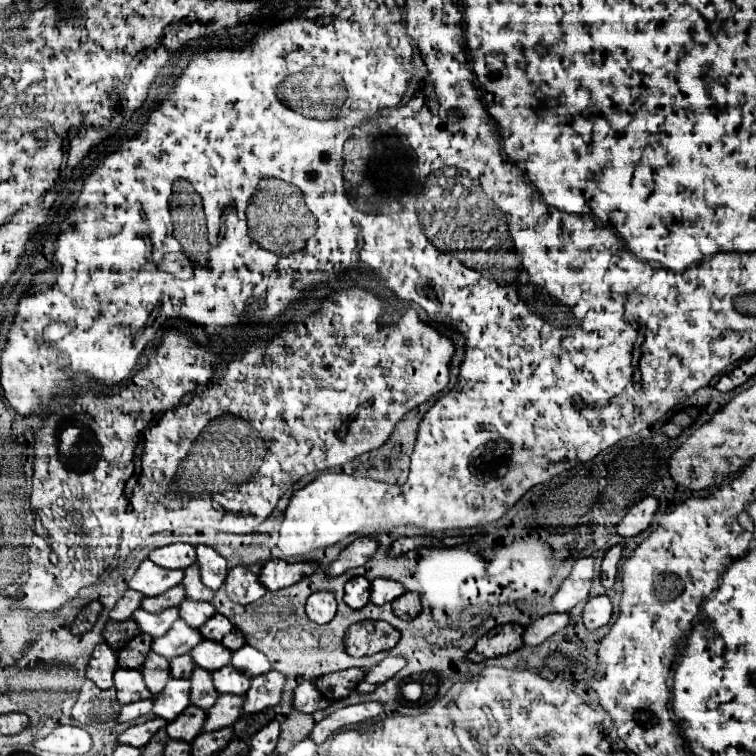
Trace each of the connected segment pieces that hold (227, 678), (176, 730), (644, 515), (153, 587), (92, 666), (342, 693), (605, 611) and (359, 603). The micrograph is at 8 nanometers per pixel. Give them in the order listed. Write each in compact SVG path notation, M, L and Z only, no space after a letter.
M224 666L216 672L212 672L212 678L214 678L216 690L220 694L238 694L238 696L242 696L250 688L250 678L244 676L244 672L232 668L232 666Z
M192 704L184 710L184 716L178 716L176 720L172 720L166 730L170 738L192 742L202 732L204 722L206 722L206 712Z
M646 496L618 522L616 532L624 538L640 534L642 530L646 530L652 524L658 508L660 508L660 500L656 496Z
M144 560L136 570L136 574L130 578L128 586L136 592L142 592L144 596L160 596L162 592L180 584L182 578L184 578L182 570L166 570L152 564L150 560Z
M102 642L102 644L94 650L94 654L92 654L90 662L88 662L86 676L88 676L98 688L108 690L108 688L114 686L112 676L114 676L116 668L118 668L118 658L116 658L114 650L112 650L108 644Z
M350 668L350 670L340 670L340 672L332 672L332 674L324 674L316 680L318 690L332 700L340 700L346 698L358 684L360 680L364 680L366 670L364 668Z
M596 596L588 600L584 608L584 626L588 630L596 630L604 624L608 624L612 618L612 600L608 596Z
M354 576L352 580L346 582L344 602L350 608L362 608L368 604L368 600L370 600L370 580L366 580L364 576Z

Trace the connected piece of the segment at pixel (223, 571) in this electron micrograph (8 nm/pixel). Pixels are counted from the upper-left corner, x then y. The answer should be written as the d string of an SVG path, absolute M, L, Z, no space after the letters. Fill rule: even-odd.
M198 544L196 546L196 554L198 554L198 566L202 572L202 582L210 588L210 590L218 590L222 588L226 576L228 576L228 562L224 556L220 556L214 548Z

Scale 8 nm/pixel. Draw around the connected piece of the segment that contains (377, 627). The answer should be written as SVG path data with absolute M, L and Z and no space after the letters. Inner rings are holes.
M360 622L346 632L344 644L350 656L372 656L394 648L398 640L400 632L388 622Z

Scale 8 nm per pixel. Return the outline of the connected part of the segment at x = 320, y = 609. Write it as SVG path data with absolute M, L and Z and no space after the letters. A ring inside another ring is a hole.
M314 592L306 602L306 614L316 624L326 624L336 614L336 598L332 592Z

